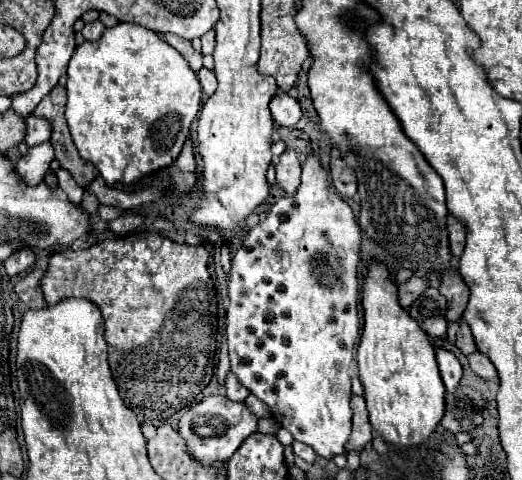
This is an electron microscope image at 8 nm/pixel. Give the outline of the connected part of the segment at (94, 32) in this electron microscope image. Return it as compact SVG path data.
M99 20L97 22L87 22L85 28L83 28L83 36L85 36L85 40L99 40L103 30L105 30L105 26Z

